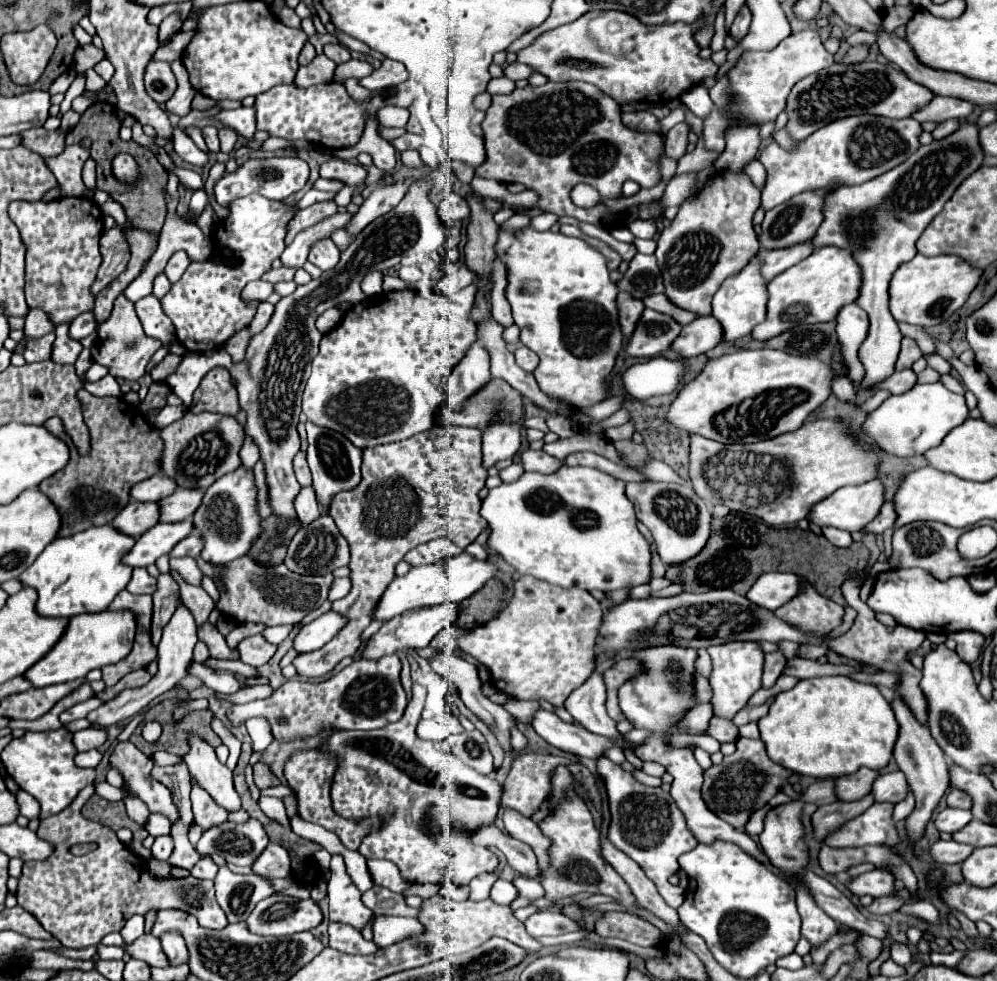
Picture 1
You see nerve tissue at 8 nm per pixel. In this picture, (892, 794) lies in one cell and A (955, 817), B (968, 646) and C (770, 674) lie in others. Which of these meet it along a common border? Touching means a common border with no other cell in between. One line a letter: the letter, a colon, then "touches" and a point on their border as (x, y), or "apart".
A: apart
B: apart
C: apart

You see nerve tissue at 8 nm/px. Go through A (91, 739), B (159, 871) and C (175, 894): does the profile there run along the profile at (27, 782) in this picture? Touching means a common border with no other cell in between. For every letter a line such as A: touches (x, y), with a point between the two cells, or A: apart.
A: touches (73, 743)
B: apart
C: touches (66, 806)

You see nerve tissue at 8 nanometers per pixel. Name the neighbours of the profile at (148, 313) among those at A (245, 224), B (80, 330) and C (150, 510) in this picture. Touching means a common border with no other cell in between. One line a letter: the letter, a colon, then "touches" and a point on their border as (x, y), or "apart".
A: touches (168, 317)
B: apart
C: apart

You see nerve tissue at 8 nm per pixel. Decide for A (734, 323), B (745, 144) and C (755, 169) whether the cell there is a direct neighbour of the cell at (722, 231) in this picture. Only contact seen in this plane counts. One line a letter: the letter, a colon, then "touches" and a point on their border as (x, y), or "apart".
A: touches (726, 278)
B: touches (728, 172)
C: touches (752, 180)

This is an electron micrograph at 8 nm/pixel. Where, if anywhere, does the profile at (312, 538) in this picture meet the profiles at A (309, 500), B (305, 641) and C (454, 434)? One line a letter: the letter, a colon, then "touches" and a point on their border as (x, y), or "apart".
A: touches (310, 522)
B: apart
C: touches (342, 536)

